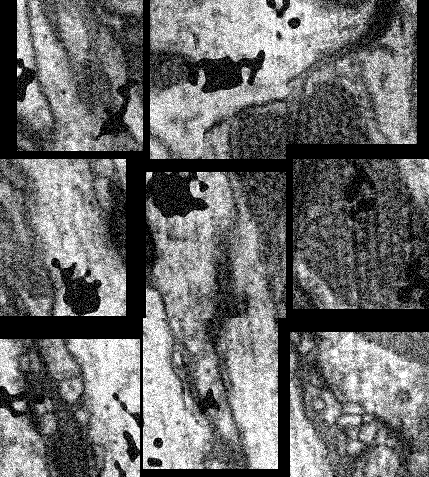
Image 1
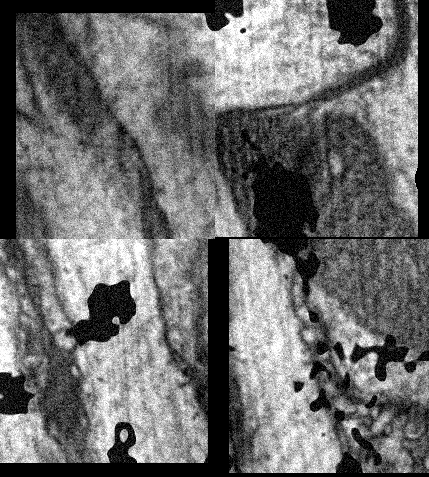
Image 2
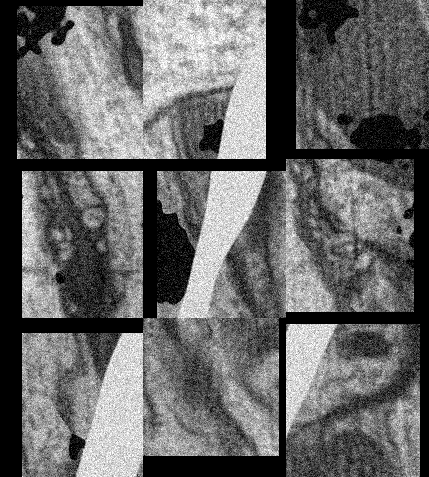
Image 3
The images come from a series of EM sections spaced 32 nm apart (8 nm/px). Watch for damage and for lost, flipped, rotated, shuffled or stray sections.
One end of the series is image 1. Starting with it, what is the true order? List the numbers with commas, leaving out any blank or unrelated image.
1, 3, 2

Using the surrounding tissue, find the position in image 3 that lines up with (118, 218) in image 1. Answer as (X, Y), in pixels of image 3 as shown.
(130, 57)

